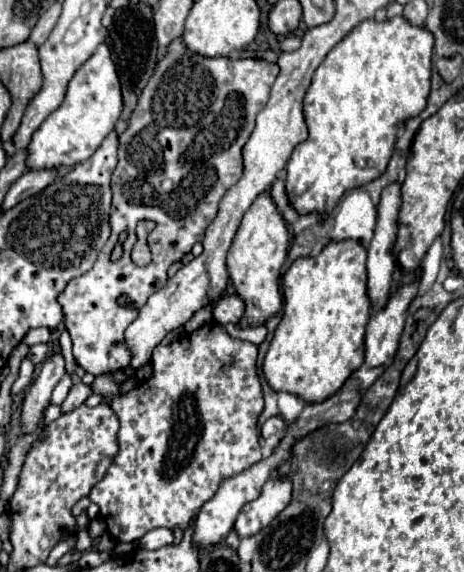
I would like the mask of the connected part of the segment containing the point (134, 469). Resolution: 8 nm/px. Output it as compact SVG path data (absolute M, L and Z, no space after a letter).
M209 321L171 345L157 345L151 357L153 375L129 393L109 399L121 427L119 455L107 475L91 489L89 499L99 505L99 517L115 541L135 543L155 527L187 527L197 509L217 493L219 485L261 461L257 421L263 413L263 389L257 373L257 347L233 339L217 321Z

